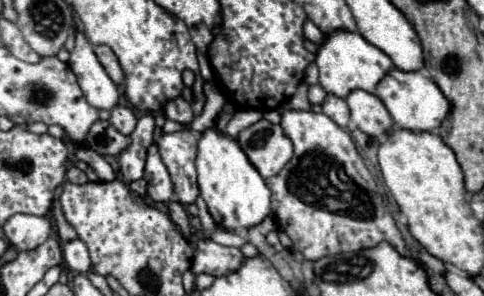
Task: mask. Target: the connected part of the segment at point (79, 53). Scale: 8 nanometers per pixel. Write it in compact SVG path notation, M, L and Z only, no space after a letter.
M82 33L76 35L76 47L70 53L68 65L78 77L78 85L84 91L84 97L88 99L92 107L110 111L118 103L120 99L118 87L106 75L104 67L98 63L94 55L90 41Z

